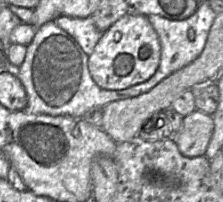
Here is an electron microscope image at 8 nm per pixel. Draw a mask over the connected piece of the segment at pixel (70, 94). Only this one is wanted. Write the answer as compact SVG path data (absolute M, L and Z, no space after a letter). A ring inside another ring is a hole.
M54 21L37 28L33 40L26 46L25 58L17 74L27 94L27 106L23 111L36 115L82 117L93 107L104 107L110 102L133 97L121 97L125 94L101 94L102 88L93 81L89 73L88 57L76 40Z

